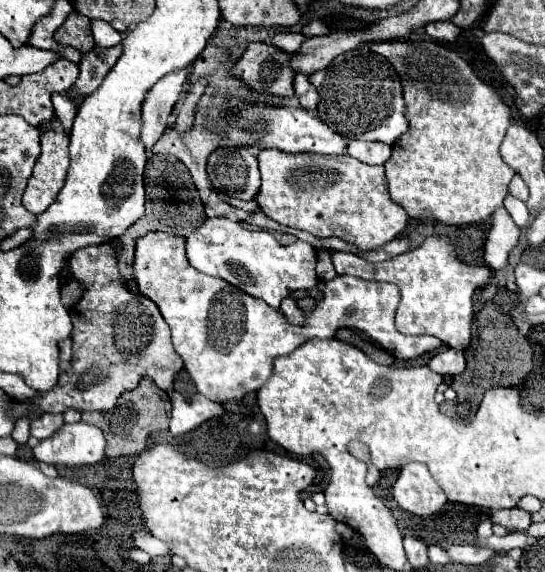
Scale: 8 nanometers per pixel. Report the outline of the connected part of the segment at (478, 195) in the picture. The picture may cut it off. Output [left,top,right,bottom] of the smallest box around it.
[368,40,516,226]

